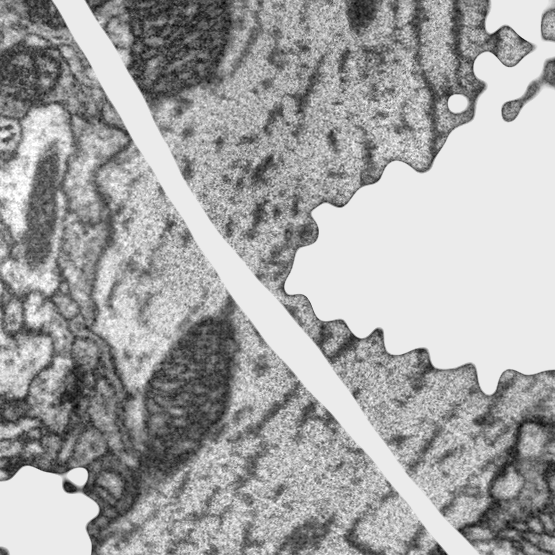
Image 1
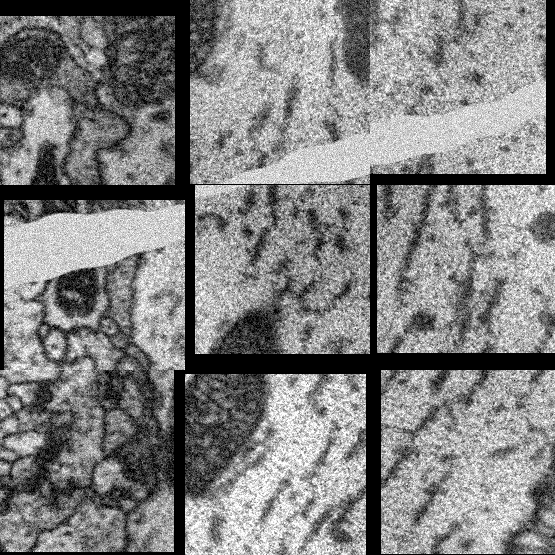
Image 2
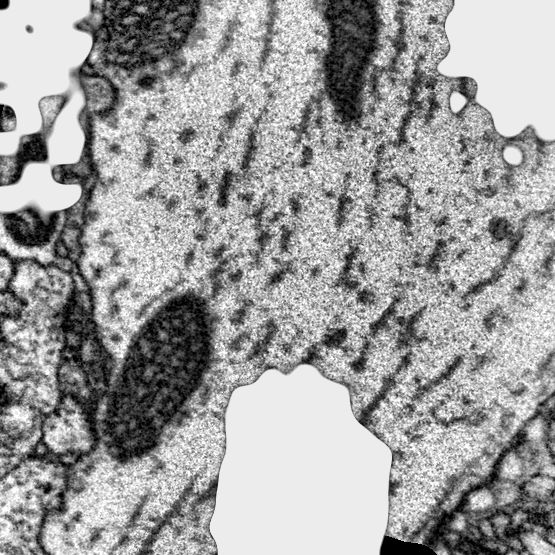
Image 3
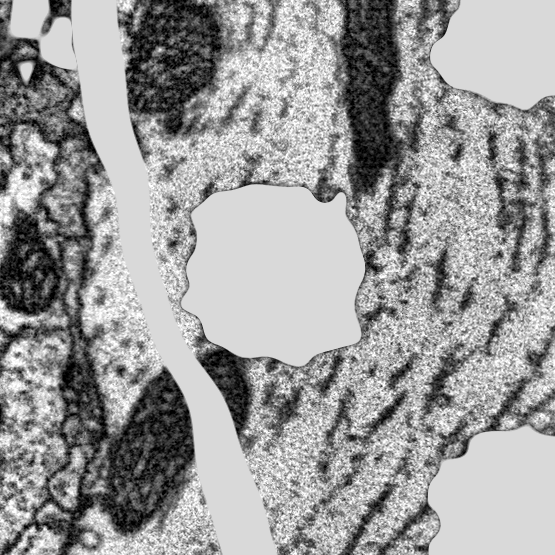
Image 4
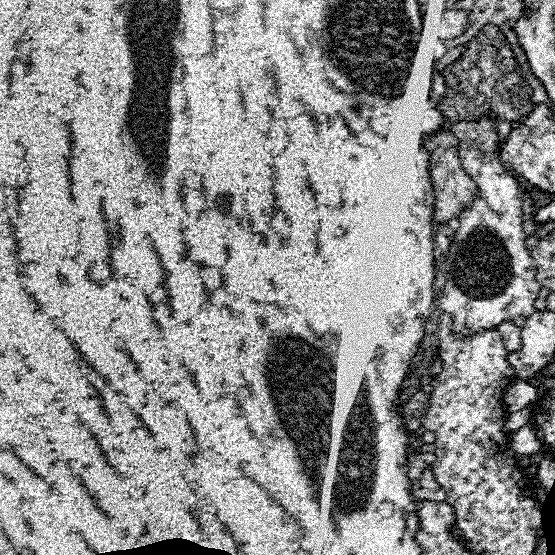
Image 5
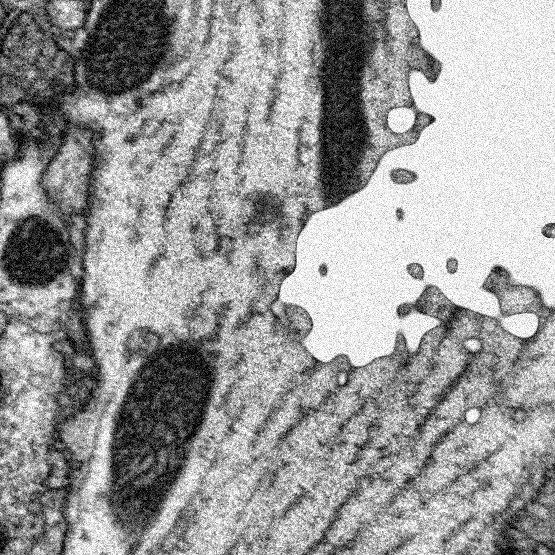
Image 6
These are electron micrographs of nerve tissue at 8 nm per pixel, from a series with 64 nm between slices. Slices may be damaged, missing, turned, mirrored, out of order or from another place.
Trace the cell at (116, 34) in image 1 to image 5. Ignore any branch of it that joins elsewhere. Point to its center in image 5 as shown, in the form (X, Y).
(446, 25)

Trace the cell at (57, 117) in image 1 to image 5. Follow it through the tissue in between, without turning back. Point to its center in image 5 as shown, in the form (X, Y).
(488, 277)

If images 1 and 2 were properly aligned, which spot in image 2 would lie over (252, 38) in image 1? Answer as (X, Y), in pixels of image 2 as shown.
(245, 19)

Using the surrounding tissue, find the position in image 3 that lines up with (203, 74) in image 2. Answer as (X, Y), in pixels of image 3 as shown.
(184, 53)

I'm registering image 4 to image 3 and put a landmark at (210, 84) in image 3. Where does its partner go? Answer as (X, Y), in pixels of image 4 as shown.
(236, 121)

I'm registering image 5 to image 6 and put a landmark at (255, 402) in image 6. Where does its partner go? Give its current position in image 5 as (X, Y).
(224, 398)

